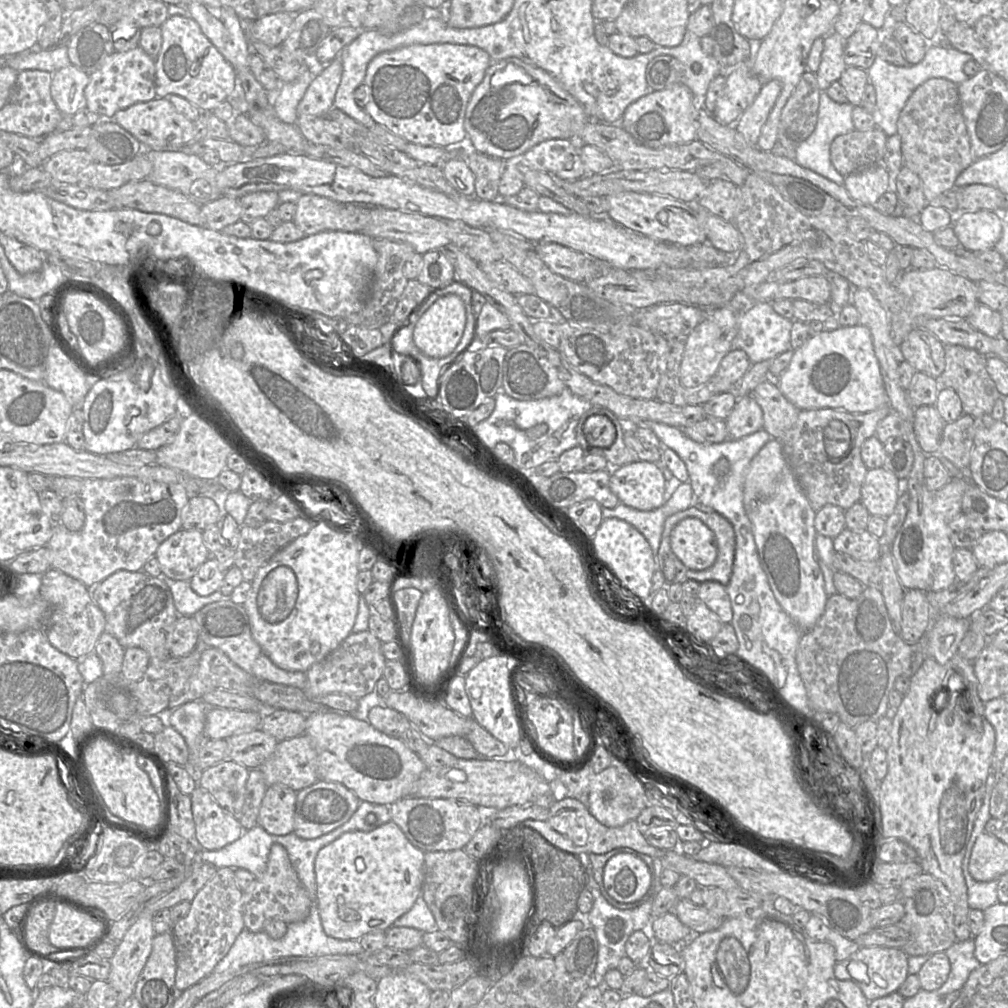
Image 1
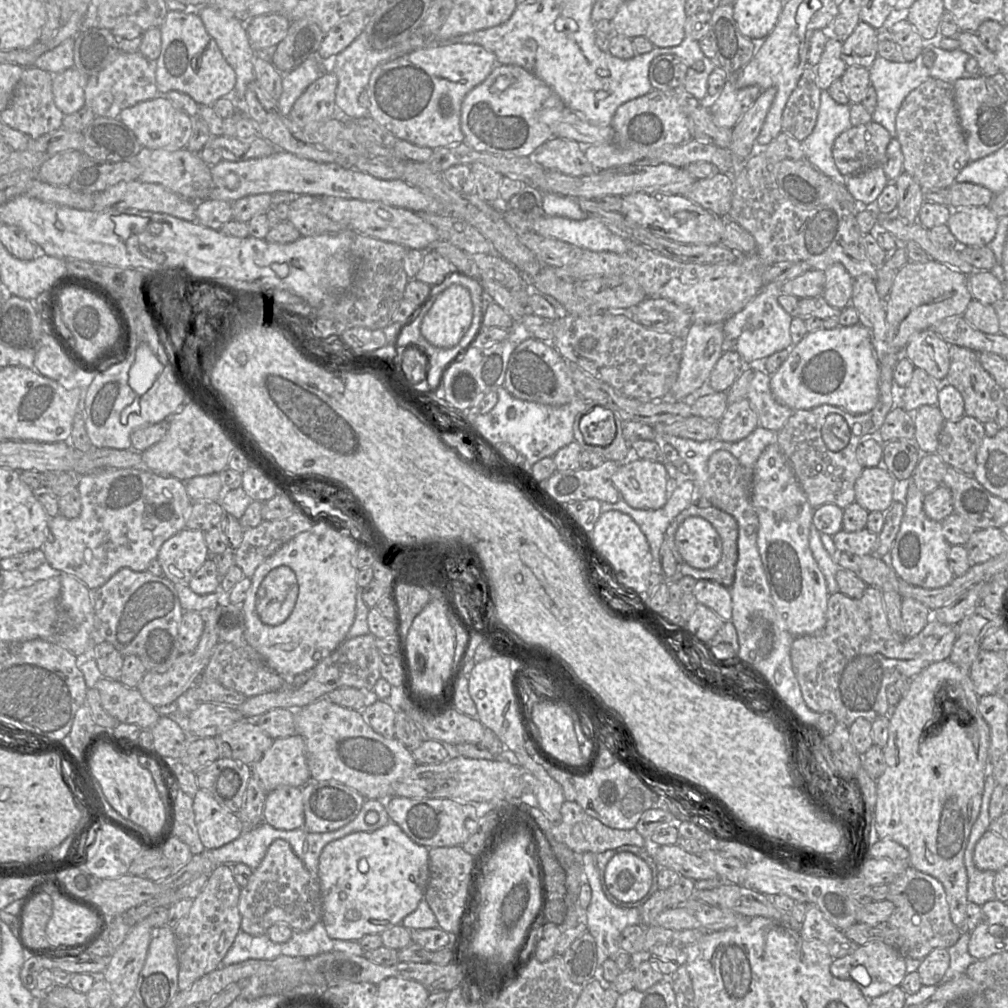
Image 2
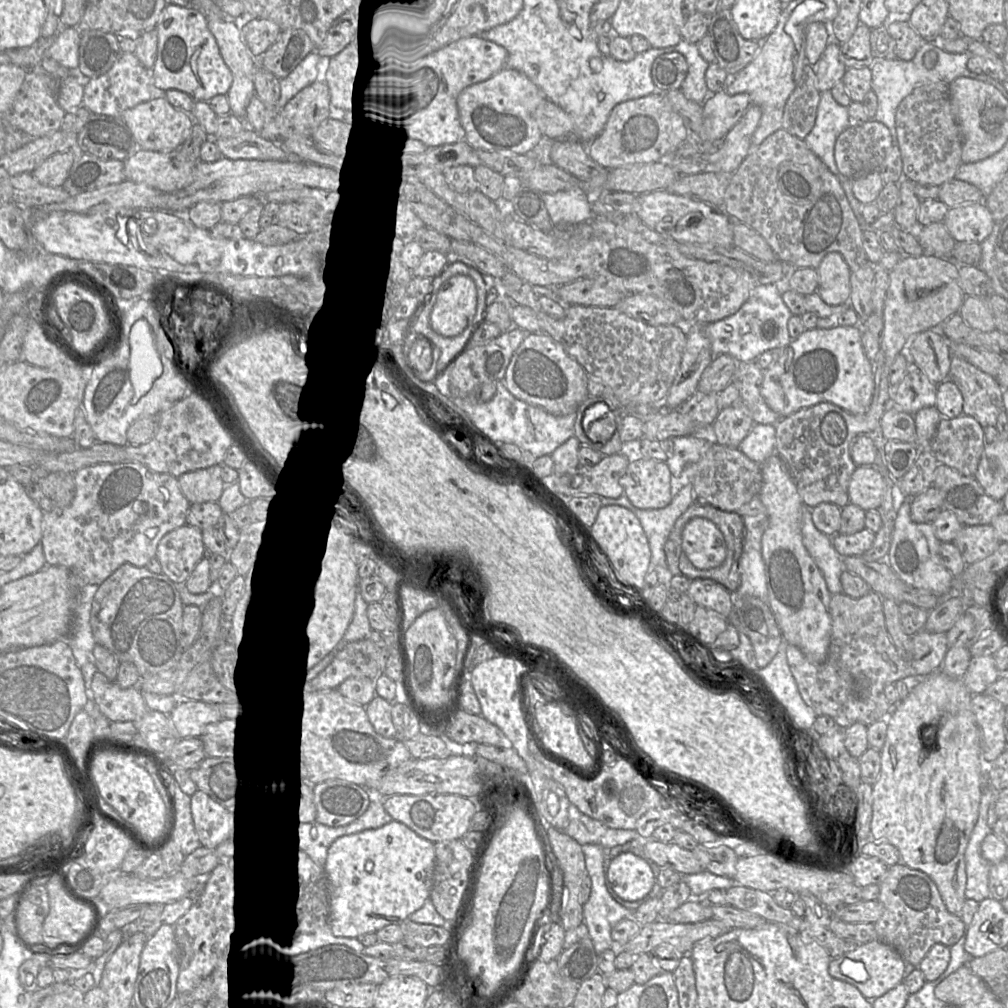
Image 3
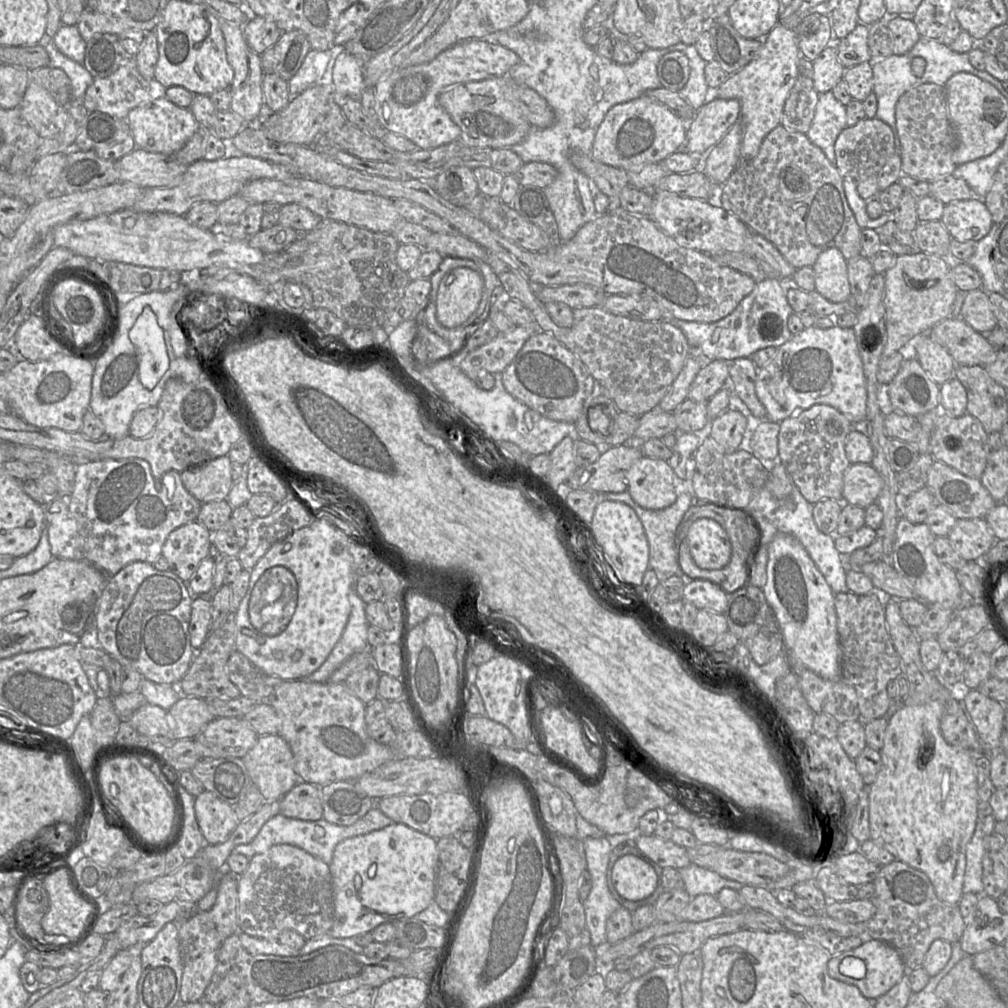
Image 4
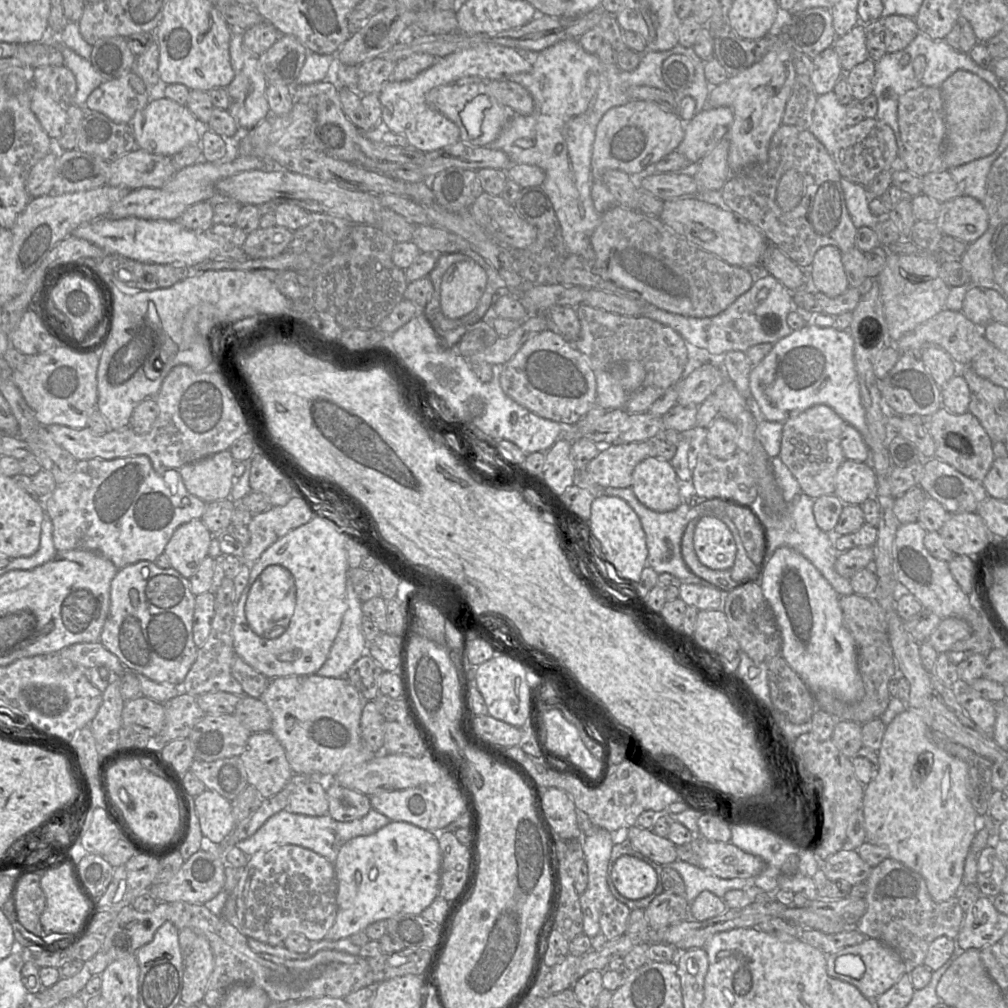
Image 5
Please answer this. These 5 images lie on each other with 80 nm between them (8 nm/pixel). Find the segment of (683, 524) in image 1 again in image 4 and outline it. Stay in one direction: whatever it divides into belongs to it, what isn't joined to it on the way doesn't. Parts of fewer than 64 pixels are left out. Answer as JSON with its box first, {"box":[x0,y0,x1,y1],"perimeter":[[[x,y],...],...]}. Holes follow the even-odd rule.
{"box":[686,518,732,570],"perimeter":[[[700,518],[686,535],[691,557],[701,569],[719,570],[730,561],[732,546],[724,528],[715,520]]]}

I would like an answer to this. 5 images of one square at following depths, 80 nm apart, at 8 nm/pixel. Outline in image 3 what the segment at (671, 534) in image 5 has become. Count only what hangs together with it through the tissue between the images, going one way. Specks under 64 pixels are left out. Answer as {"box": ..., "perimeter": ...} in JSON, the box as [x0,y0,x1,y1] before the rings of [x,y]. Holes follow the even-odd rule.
{"box":[601,484,696,579],"perimeter":[[[693,484],[683,487],[673,497],[671,503],[662,509],[639,509],[629,501],[625,494],[617,499],[601,497],[601,501],[602,506],[620,505],[635,514],[648,539],[652,555],[651,569],[659,570],[665,579],[665,543],[677,519],[696,502]]]}

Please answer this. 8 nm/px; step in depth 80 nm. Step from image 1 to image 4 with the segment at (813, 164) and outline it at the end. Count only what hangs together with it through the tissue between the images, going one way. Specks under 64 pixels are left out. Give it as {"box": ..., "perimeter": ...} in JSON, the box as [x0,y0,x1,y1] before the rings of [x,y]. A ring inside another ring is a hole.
{"box":[806,90,846,166],"perimeter":[[[832,90],[820,93],[814,118],[806,135],[835,166],[835,142],[845,127],[846,106],[834,96]]]}

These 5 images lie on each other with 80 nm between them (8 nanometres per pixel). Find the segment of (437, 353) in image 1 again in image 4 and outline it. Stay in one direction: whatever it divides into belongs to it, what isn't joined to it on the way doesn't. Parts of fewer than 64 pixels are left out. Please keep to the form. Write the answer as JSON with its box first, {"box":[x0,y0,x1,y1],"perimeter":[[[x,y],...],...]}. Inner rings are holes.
{"box":[436,267,483,328],"perimeter":[[[467,267],[448,271],[436,294],[436,319],[445,328],[464,324],[476,312],[483,294],[482,274]]]}

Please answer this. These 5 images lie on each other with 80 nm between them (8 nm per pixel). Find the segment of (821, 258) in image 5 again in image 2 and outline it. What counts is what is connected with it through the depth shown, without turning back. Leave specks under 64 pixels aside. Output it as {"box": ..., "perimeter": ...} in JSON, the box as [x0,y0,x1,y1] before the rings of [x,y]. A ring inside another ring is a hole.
{"box":[822,262,853,309],"perimeter":[[[837,262],[825,271],[825,285],[822,293],[832,307],[843,309],[851,303],[853,278],[843,264]]]}

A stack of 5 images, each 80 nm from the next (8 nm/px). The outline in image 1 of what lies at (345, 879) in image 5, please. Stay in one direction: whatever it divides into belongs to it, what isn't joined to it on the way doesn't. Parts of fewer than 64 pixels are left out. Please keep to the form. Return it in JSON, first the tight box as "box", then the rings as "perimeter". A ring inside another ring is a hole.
{"box":[314,820,424,940],"perimeter":[[[392,820],[370,832],[350,831],[319,850],[316,855],[314,870],[316,878],[316,901],[323,930],[327,936],[340,940],[359,940],[363,935],[374,931],[386,931],[394,921],[408,912],[417,897],[422,894],[424,881],[424,853],[415,847],[405,836],[400,827]]]}

